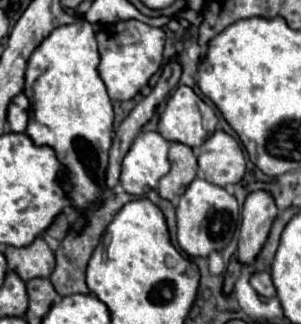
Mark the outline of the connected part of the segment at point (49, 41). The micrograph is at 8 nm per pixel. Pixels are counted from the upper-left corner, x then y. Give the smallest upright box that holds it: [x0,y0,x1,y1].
[26,20,112,208]

